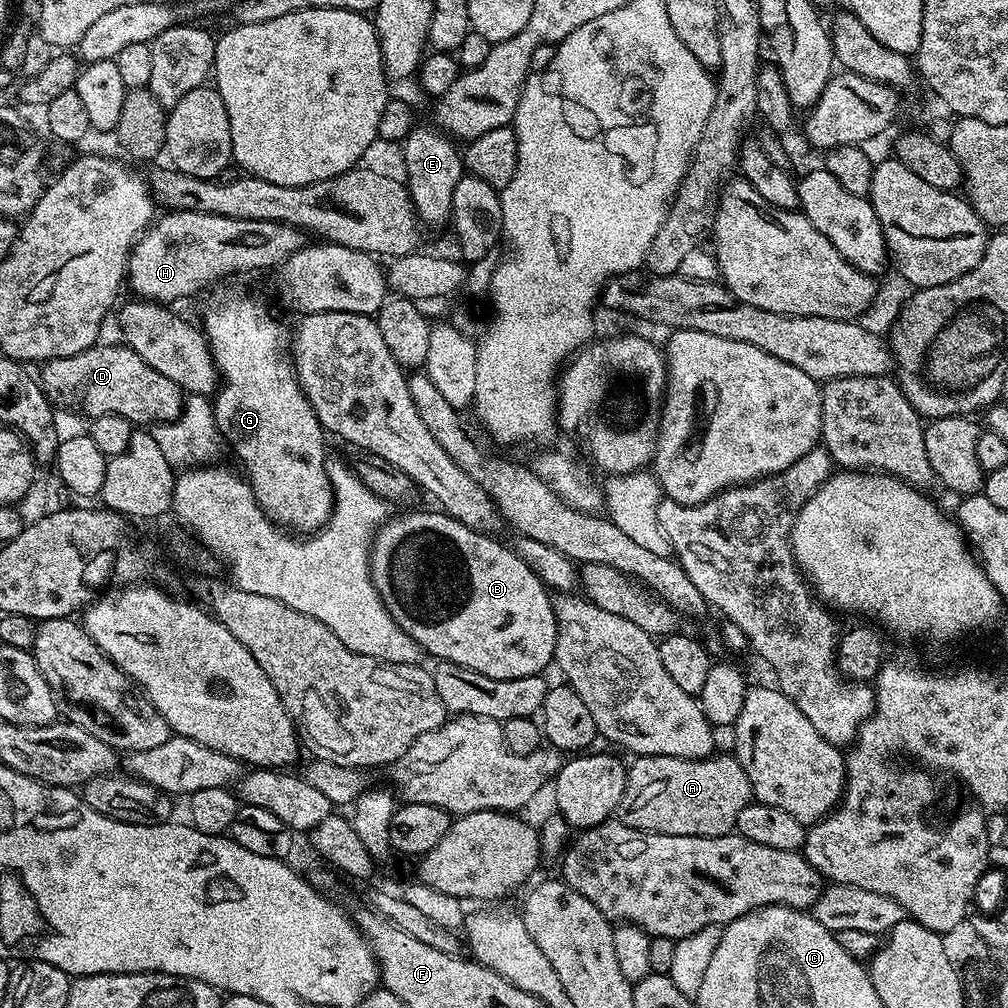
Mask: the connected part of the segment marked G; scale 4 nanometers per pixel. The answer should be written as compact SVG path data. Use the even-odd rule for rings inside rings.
M217 287L211 293L212 301L204 308L204 324L202 323L204 337L208 339L222 381L214 396L216 425L220 427L221 437L227 443L228 440L232 443L237 458L244 463L246 479L252 485L254 498L262 506L264 513L281 528L293 533L318 532L332 517L334 499L332 482L328 477L329 457L324 456L326 433L314 406L300 388L294 356L290 351L290 328L282 321L275 320L271 310L256 302L250 295L238 288L224 287ZM259 332L264 332L264 349L260 356L251 356L248 351L259 342Z

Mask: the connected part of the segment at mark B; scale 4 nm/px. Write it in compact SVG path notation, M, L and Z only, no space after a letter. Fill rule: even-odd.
M443 510L435 511L408 512L405 516L393 515L385 520L380 531L376 533L376 539L372 542L370 561L372 584L379 590L384 608L392 615L394 622L398 622L398 626L402 626L402 630L406 630L406 634L410 634L410 638L414 638L414 642L418 642L420 649L427 655L429 652L430 655L437 656L435 658L437 661L461 664L463 668L469 668L478 674L486 674L486 678L509 680L510 678L541 675L545 671L543 668L547 664L553 663L558 638L556 615L552 609L553 597L550 595L549 589L545 588L544 584L532 573L530 566L526 566L526 562L522 562L522 558L518 558L518 554L512 552L507 543L499 544L495 535L478 534L474 530L462 526L462 522L458 522L453 516L447 516Z

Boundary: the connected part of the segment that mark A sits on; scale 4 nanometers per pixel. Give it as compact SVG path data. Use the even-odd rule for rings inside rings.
M713 754L707 760L636 756L633 761L633 764L627 765L628 777L618 809L618 819L631 828L671 836L727 836L735 829L738 814L742 814L742 810L753 803L752 784L735 755Z

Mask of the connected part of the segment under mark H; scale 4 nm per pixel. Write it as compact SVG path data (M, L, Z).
M169 211L168 216L157 219L148 225L147 230L141 234L140 239L132 248L128 256L128 271L126 284L133 288L137 297L171 305L172 300L184 300L203 288L211 289L219 285L223 276L232 276L235 272L260 272L263 268L275 269L295 254L301 252L306 246L305 233L299 228L270 222L269 220L243 220L230 218L222 214L209 212L177 212Z

